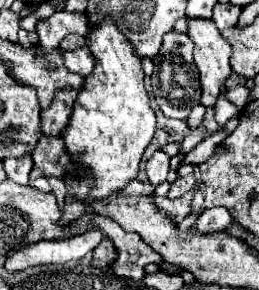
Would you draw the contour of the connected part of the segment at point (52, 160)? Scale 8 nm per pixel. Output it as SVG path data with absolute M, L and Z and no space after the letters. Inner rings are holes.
M45 137L39 140L35 151L31 153L33 157L33 169L31 169L31 179L37 177L59 177L65 181L67 171L79 169L79 165L71 163L71 157L67 155L65 144L61 137Z

